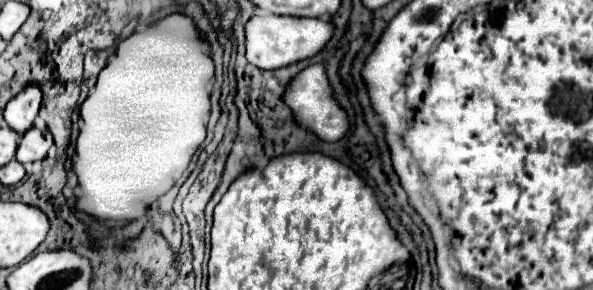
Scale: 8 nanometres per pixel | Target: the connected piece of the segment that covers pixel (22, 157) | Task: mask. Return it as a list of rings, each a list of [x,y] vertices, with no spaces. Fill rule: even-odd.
[[[34,126],[32,130],[22,134],[20,144],[18,144],[18,152],[16,152],[16,160],[20,160],[22,164],[42,160],[50,146],[52,146],[52,134],[48,130],[38,130]]]

